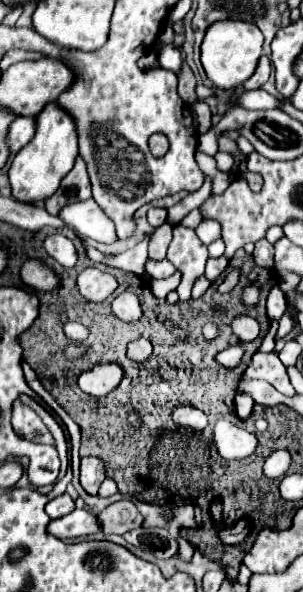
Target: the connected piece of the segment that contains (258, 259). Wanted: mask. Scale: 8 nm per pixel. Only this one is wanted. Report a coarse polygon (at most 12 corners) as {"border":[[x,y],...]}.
{"border":[[258,240],[252,256],[258,266],[274,268],[274,246]]}

